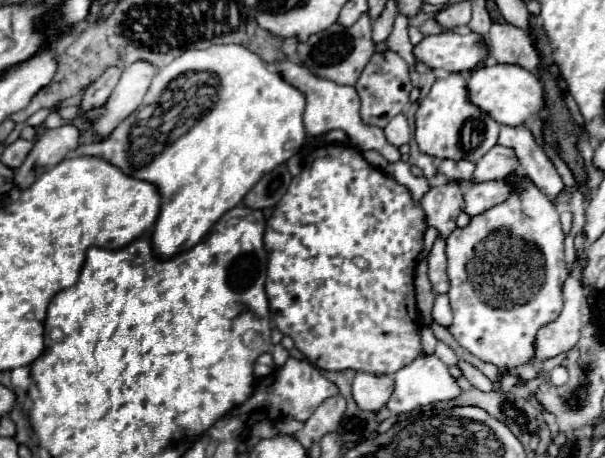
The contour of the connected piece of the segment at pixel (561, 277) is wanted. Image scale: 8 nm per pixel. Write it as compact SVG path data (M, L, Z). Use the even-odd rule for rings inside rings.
M511 172L505 178L513 184L513 192L501 204L473 216L465 228L455 228L447 238L447 276L449 276L449 302L453 310L453 324L447 328L453 338L483 362L495 364L507 372L513 366L531 362L531 350L535 350L535 330L555 320L563 308L561 288L567 280L567 268L563 260L563 230L555 204L527 178Z

